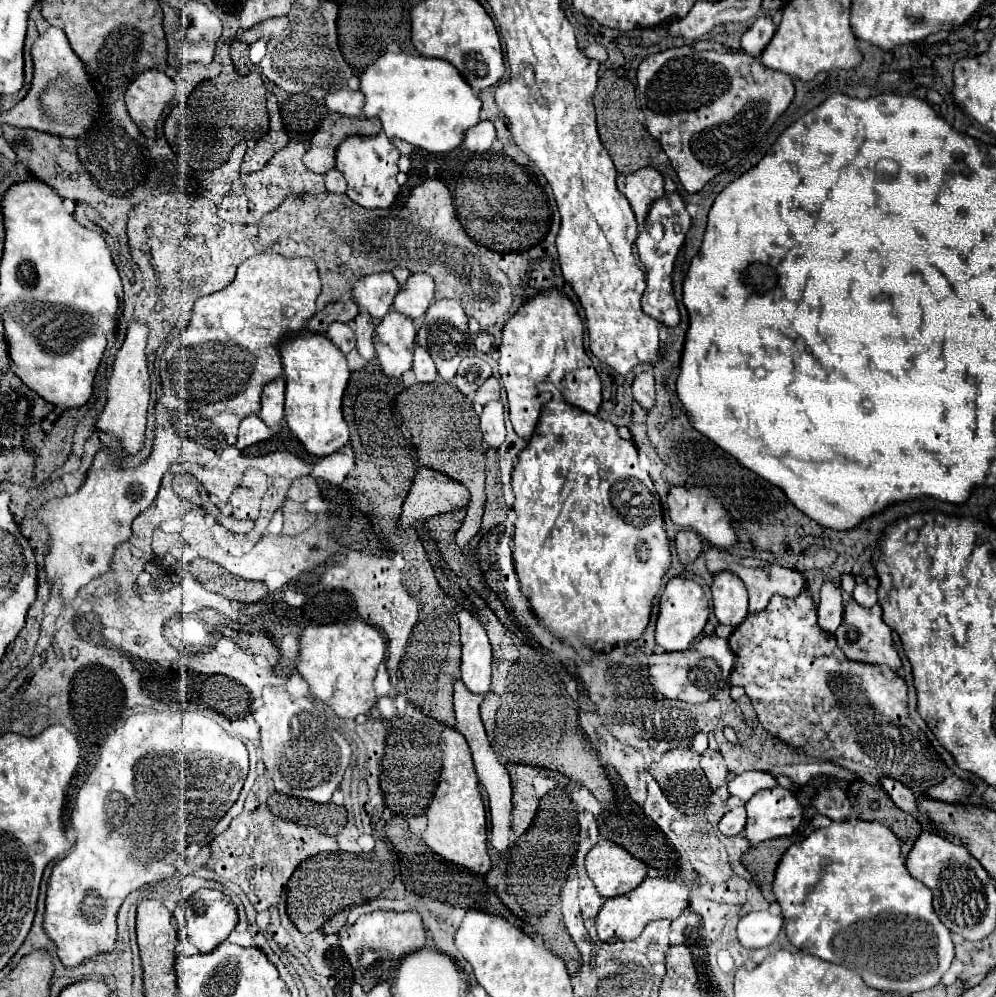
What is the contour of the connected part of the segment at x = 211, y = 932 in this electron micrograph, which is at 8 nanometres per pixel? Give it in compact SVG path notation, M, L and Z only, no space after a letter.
M200 889L188 899L184 899L182 905L184 905L184 915L186 915L186 935L198 947L200 953L210 953L220 941L228 939L230 931L238 923L236 905L230 901L228 895L224 895L218 889Z

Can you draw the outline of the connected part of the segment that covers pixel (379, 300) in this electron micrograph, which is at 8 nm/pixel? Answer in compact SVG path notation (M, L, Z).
M372 273L356 281L352 289L352 299L358 303L360 311L380 321L390 311L398 291L400 287L392 273Z

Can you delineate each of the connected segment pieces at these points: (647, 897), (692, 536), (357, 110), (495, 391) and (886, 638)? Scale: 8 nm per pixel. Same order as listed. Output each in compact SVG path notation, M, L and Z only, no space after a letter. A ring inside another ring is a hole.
M654 877L654 879L644 879L636 889L632 889L626 895L612 897L608 899L600 913L596 915L596 931L598 939L604 943L610 941L632 941L636 939L644 927L650 921L656 919L678 919L680 913L688 907L688 897L690 897L690 885L682 879L668 879L668 877Z
M678 531L676 533L676 553L678 559L686 565L692 563L702 553L702 537L694 531Z
M342 87L340 91L328 95L324 99L324 103L334 113L348 115L348 117L360 117L362 115L362 105L364 105L364 95L360 91L352 91L348 87Z
M490 377L478 391L476 391L476 399L478 399L478 403L488 403L488 401L492 401L492 399L500 399L500 383L494 379L494 377Z
M856 601L848 603L846 609L844 609L844 621L836 629L834 637L838 641L838 647L844 651L844 655L850 661L872 663L872 665L886 665L892 671L898 671L902 667L902 661L900 661L900 657L896 653L894 641L892 641L892 631L882 621L882 609L880 609L880 605L874 605L874 607L866 609L866 607L860 607Z

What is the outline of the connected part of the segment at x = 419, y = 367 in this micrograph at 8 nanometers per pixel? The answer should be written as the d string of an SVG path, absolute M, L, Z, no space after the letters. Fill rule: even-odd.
M420 345L414 349L414 367L412 367L412 371L416 373L416 379L420 383L432 383L432 381L438 379L438 371L436 371L436 365L434 365L432 357Z

